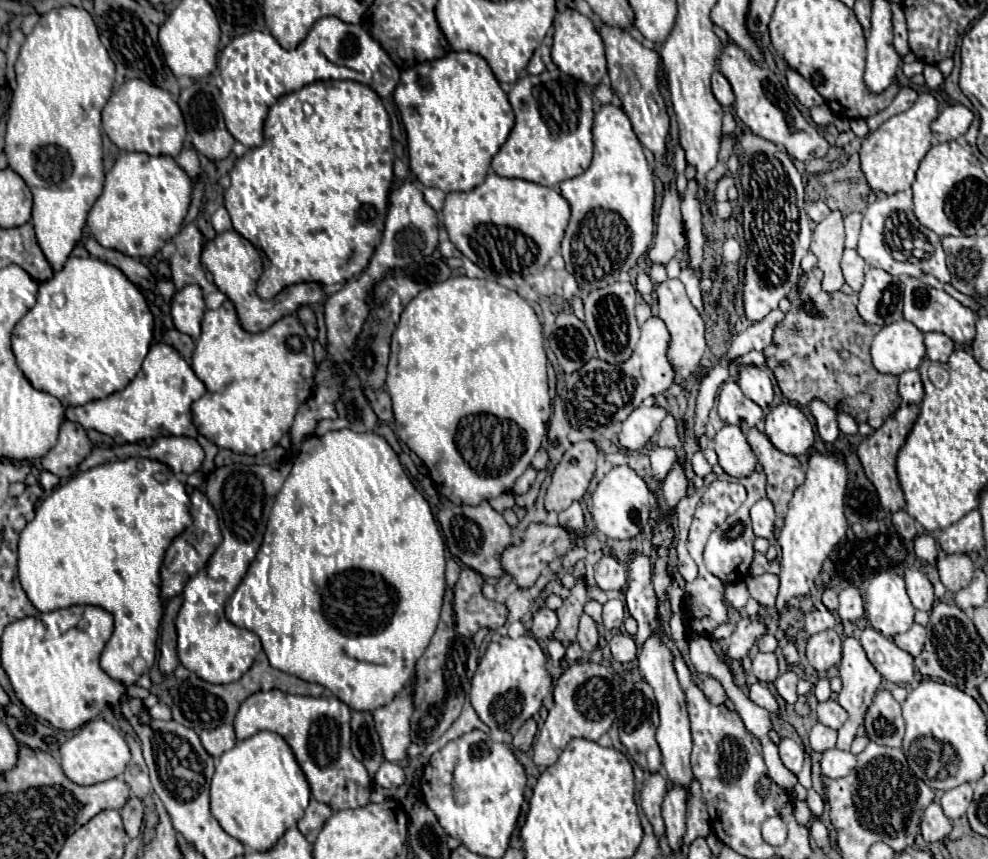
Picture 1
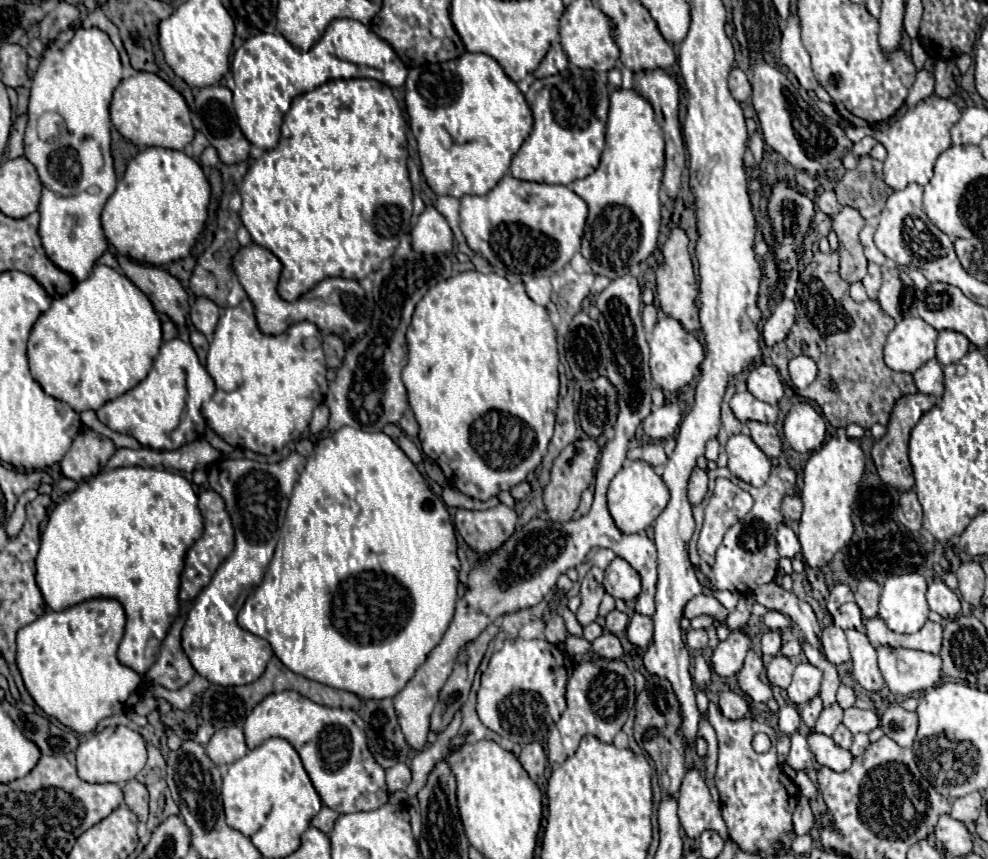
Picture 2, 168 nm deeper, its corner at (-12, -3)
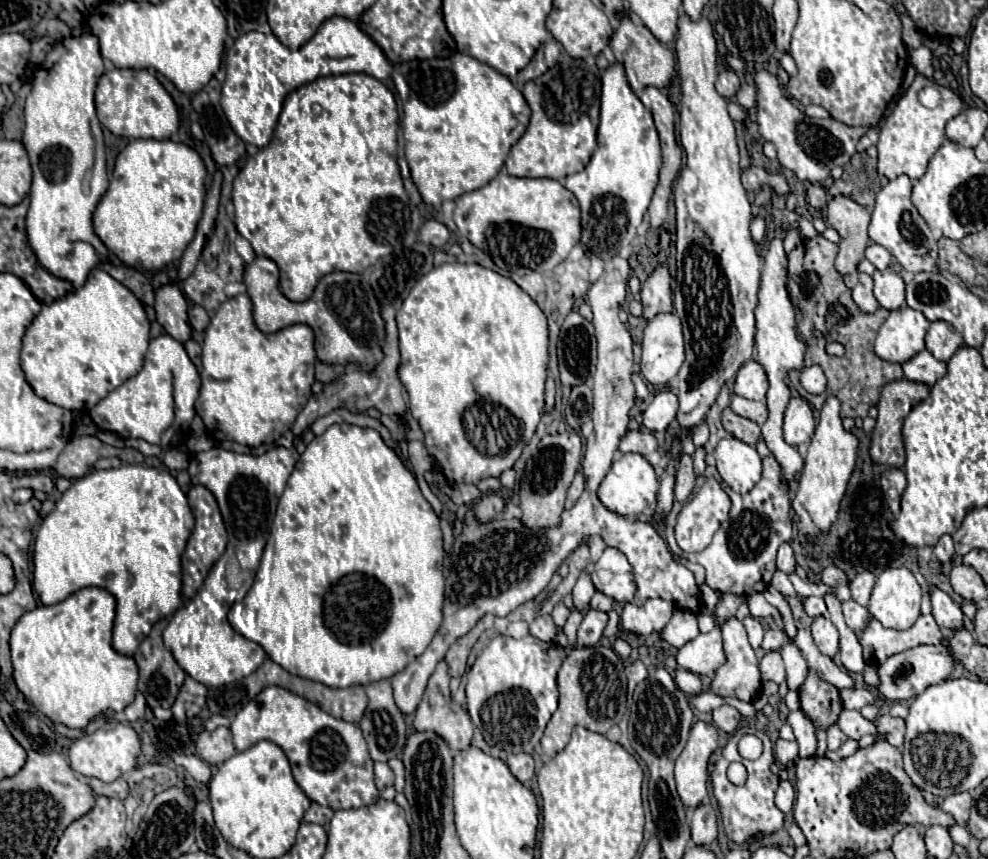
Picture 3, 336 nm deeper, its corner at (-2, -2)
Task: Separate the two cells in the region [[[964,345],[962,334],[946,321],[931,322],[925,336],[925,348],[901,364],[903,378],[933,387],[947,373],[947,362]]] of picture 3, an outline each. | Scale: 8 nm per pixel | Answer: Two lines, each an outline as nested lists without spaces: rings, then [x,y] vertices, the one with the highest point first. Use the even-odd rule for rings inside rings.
[[[946,321],[931,322],[925,336],[925,349],[928,349],[936,359],[948,362],[956,350],[964,345],[962,334]]]
[[[928,349],[920,351],[912,359],[901,364],[903,378],[933,387],[947,373],[947,362],[936,359]]]

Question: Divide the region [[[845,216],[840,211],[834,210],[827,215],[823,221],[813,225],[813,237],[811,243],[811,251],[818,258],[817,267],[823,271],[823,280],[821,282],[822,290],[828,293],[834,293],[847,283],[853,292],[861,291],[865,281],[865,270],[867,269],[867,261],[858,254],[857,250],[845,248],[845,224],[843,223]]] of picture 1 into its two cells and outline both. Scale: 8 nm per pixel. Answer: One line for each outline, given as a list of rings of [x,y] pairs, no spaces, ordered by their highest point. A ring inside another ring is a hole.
[[[834,210],[823,221],[813,225],[811,251],[818,258],[817,267],[823,271],[822,290],[834,293],[845,283],[841,260],[845,248],[845,216]]]
[[[857,250],[843,251],[841,260],[841,268],[845,283],[847,283],[853,292],[858,293],[861,291],[865,281],[865,270],[867,269],[867,261],[858,254]]]

